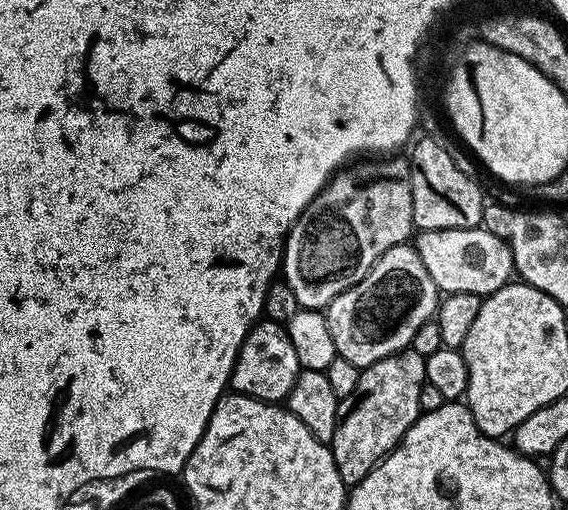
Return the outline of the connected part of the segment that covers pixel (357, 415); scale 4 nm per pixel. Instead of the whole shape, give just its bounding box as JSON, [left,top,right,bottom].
[332,349,426,488]

